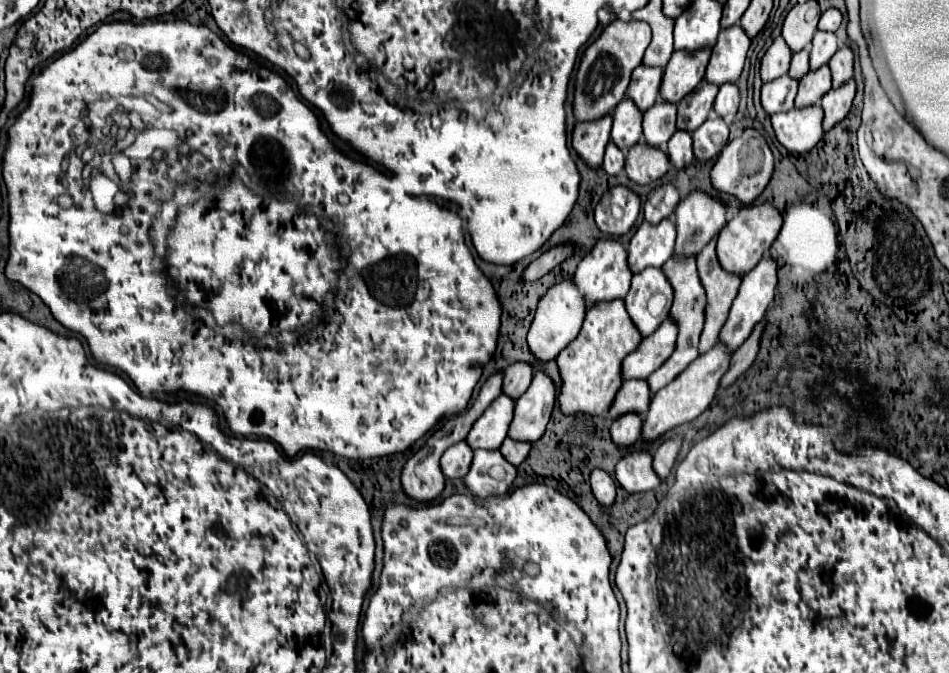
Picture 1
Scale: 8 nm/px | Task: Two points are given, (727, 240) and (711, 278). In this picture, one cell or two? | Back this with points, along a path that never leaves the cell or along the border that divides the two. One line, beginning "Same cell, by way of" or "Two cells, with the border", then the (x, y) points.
Two cells, with the border (716, 237), (717, 262), (720, 262), (720, 265), (726, 271), (729, 271), (729, 274), (744, 274)

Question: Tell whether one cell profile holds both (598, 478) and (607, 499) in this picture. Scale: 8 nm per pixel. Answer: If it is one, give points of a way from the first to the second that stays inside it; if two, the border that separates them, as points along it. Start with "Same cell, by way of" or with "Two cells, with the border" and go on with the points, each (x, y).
Same cell, by way of (606, 485)

